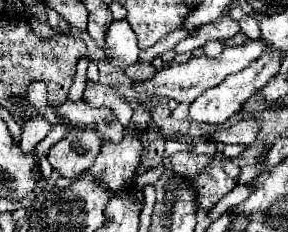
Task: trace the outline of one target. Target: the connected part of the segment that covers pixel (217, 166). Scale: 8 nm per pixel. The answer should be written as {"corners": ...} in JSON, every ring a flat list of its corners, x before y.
{"corners":[[213,157,205,171,199,173,191,185,195,187,193,193,197,195,197,205,203,209,211,209,219,203,233,187,237,187,237,179,241,175,241,167,233,161]]}

